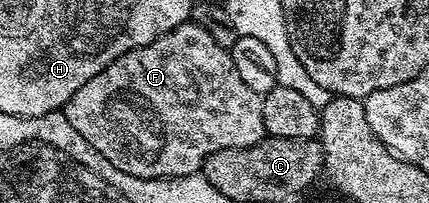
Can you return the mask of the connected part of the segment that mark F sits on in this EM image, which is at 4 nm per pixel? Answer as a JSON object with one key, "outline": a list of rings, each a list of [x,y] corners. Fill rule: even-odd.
{"outline":[[[186,22],[175,30],[164,32],[159,38],[155,38],[155,42],[147,46],[132,48],[130,52],[125,52],[99,74],[95,74],[91,82],[83,82],[83,86],[79,86],[79,90],[75,90],[75,94],[65,103],[63,111],[67,122],[71,122],[71,126],[75,126],[75,130],[79,130],[79,134],[83,134],[83,138],[87,138],[87,142],[95,146],[95,150],[99,150],[99,154],[103,154],[103,158],[107,158],[107,162],[111,162],[119,170],[148,180],[168,180],[170,176],[190,176],[193,172],[201,172],[208,156],[219,150],[255,146],[265,139],[267,133],[263,126],[262,99],[262,93],[251,90],[251,86],[246,86],[243,78],[239,78],[239,70],[235,70],[235,62],[231,58],[229,49],[219,46],[203,26]]]}

